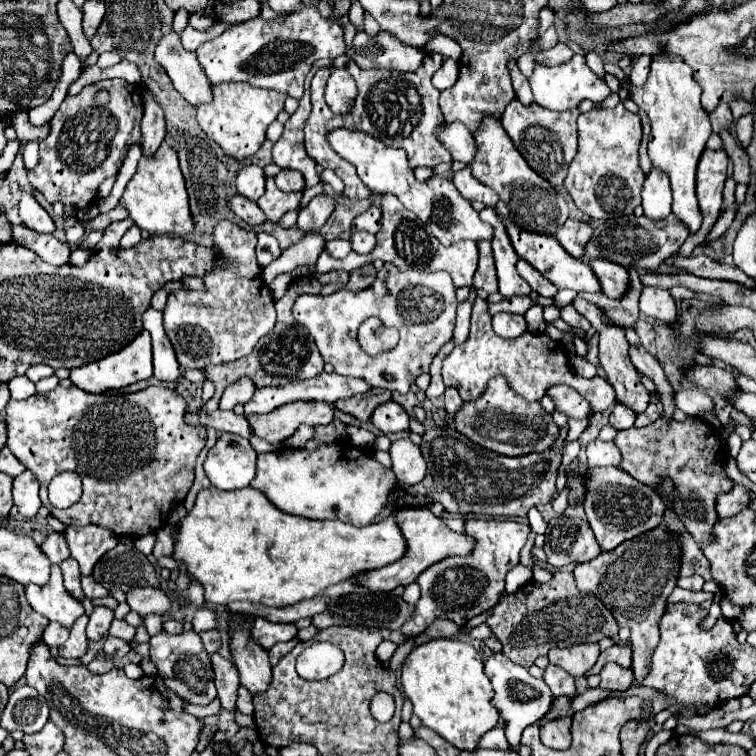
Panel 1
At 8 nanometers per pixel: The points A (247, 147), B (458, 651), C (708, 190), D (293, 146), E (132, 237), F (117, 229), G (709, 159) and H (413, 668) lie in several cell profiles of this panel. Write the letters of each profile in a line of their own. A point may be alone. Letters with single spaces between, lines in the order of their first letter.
A
B H
C G
D
E
F

